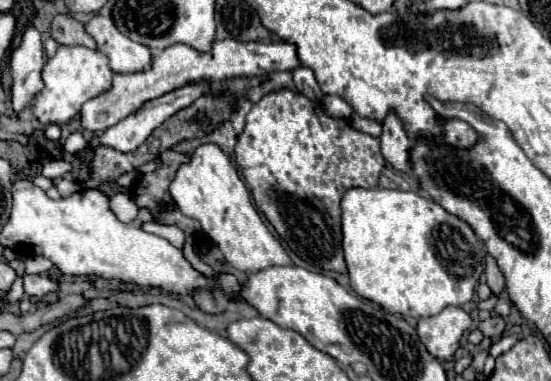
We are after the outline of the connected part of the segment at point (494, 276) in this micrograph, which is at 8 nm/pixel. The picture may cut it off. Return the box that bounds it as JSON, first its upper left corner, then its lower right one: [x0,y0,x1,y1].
[485,256,505,296]

